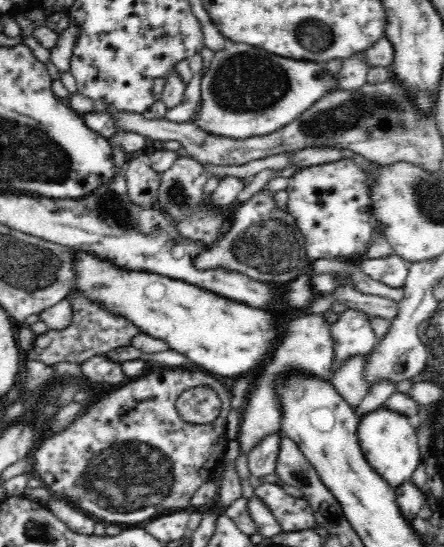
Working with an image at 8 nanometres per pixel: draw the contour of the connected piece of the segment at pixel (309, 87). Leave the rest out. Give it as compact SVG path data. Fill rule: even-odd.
M231 42L224 50L207 54L207 57L207 67L201 80L202 110L190 121L198 129L216 136L246 139L271 134L294 122L302 112L308 111L327 94L338 90L338 76L328 75L322 64L311 60L284 58L236 42Z

